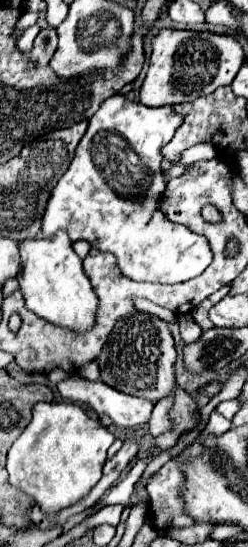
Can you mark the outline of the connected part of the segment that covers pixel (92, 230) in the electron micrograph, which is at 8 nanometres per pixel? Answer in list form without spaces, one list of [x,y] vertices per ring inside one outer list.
[[[123,95],[105,99],[99,111],[89,119],[89,129],[77,145],[75,157],[51,193],[49,205],[43,215],[43,237],[53,237],[57,231],[65,231],[71,241],[87,241],[91,247],[111,253],[117,259],[121,273],[133,281],[149,283],[181,283],[197,277],[211,261],[213,251],[207,237],[191,231],[187,225],[173,223],[161,211],[163,191],[167,185],[161,169],[161,149],[173,139],[173,133],[181,125],[181,117],[167,107],[145,107]]]

